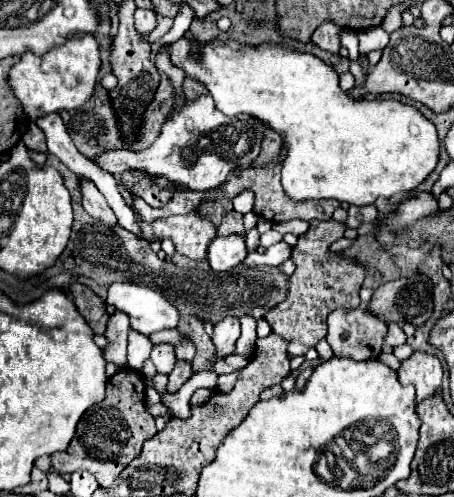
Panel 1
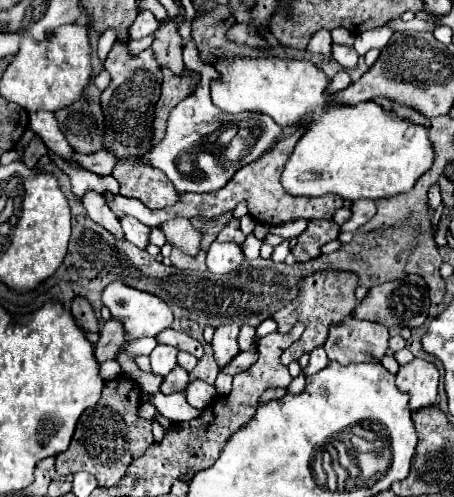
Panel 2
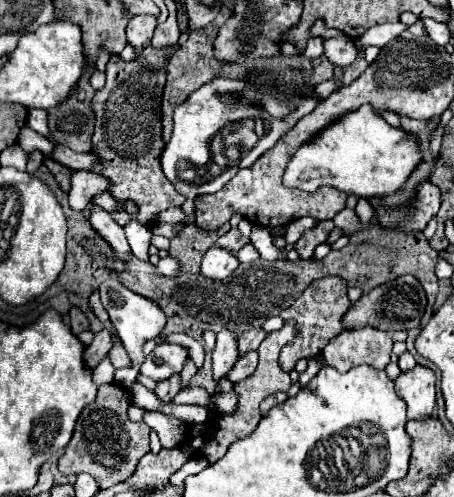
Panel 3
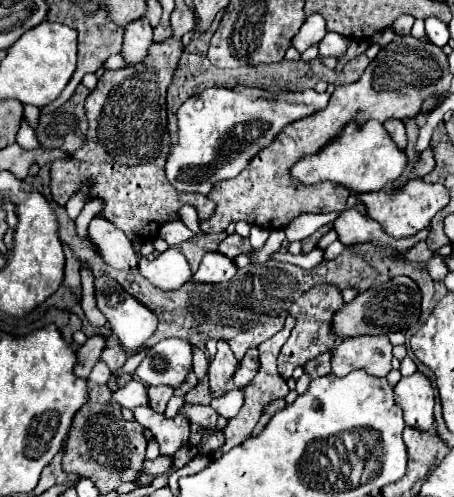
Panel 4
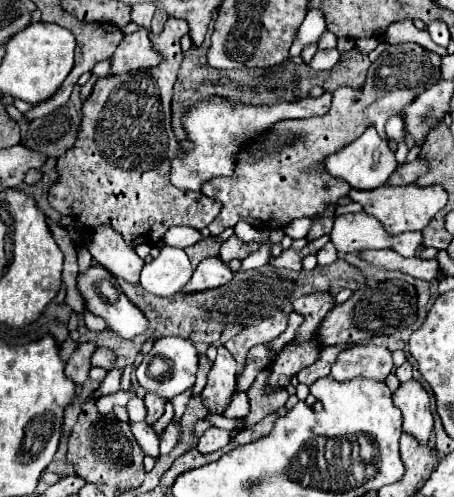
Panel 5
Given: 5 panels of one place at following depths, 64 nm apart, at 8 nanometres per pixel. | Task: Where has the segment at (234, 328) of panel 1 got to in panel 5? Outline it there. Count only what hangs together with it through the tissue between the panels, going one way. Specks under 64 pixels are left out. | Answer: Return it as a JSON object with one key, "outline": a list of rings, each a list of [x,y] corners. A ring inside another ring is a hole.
{"outline":[[[220,346],[218,358],[214,360],[214,366],[208,374],[208,384],[200,394],[208,414],[224,414],[232,394],[236,392],[238,372],[240,368],[232,358],[232,354],[224,346]]]}

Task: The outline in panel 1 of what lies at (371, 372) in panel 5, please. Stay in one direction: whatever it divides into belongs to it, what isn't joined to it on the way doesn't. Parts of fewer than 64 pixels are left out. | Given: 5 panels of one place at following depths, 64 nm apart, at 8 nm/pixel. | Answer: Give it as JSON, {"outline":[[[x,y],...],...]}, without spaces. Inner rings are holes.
{"outline":[[[334,310],[328,316],[328,344],[336,358],[374,360],[380,356],[388,328],[370,312]]]}

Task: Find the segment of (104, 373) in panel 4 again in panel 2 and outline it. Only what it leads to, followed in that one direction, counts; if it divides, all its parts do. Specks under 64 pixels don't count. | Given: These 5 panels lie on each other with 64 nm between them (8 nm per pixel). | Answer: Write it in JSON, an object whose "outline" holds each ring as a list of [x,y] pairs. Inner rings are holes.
{"outline":[[[108,360],[100,365],[100,376],[105,382],[113,380],[121,374],[122,369],[116,360]]]}

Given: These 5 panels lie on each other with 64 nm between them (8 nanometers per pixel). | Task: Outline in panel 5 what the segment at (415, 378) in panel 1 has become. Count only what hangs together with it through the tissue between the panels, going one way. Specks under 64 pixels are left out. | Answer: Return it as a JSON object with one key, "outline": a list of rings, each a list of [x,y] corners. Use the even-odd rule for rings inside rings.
{"outline":[[[410,380],[402,384],[394,396],[394,406],[404,416],[404,432],[418,440],[418,444],[428,444],[432,438],[432,414],[430,414],[430,396],[420,382]]]}

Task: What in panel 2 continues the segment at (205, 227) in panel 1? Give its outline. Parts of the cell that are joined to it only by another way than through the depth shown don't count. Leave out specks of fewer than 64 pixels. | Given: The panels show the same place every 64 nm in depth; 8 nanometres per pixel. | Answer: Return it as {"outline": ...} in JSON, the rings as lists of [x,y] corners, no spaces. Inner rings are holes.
{"outline":[[[174,218],[166,224],[162,224],[162,232],[166,234],[168,242],[176,248],[180,248],[186,254],[196,254],[200,250],[200,238],[202,234],[192,228],[190,220],[186,218]]]}

